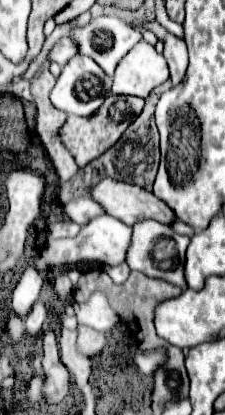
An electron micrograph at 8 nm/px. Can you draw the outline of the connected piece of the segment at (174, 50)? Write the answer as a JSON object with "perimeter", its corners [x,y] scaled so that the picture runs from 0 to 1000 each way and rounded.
{"perimeter":[[[587,46],[587,60],[613,70],[649,70],[676,75],[702,94],[720,94],[729,104],[729,137],[756,166],[756,195],[764,205],[791,205],[827,176],[836,161],[836,128],[827,128],[827,104],[764,84],[756,75],[738,75],[702,51],[649,51],[649,46]]]}

